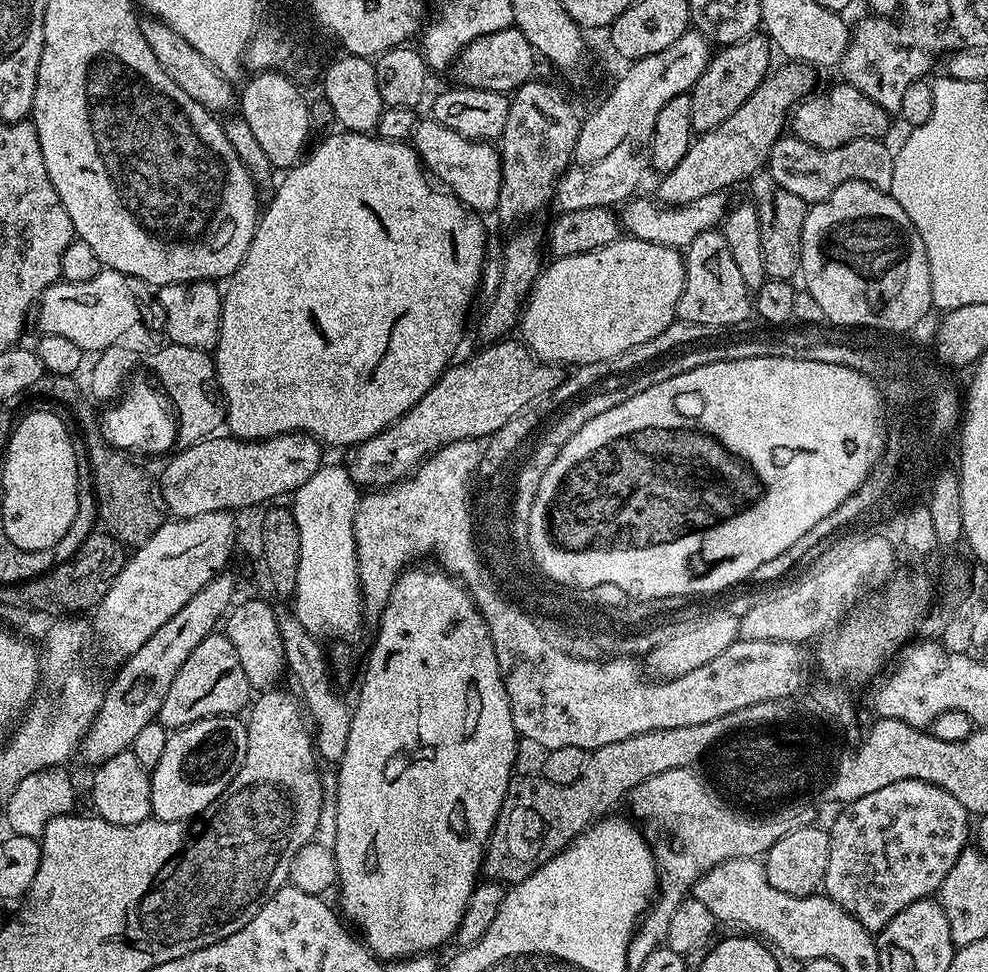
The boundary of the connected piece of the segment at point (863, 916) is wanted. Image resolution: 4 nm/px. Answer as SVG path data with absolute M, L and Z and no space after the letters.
M893 782L890 786L882 786L882 790L874 790L874 794L866 794L866 798L843 805L839 810L841 812L830 824L828 833L830 858L826 861L822 892L842 906L842 910L858 918L866 931L873 934L889 924L894 914L902 914L906 906L935 897L942 882L946 882L946 874L950 874L954 862L958 862L958 854L970 844L970 814L954 794L930 782Z

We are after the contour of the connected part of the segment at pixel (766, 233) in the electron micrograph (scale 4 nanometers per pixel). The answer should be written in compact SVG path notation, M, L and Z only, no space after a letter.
M761 170L752 177L750 187L762 234L762 262L766 266L767 279L792 280L799 277L802 226L806 222L809 205L805 204L802 198L798 198L798 194L790 194L790 190L778 186L778 182L774 182L766 170Z

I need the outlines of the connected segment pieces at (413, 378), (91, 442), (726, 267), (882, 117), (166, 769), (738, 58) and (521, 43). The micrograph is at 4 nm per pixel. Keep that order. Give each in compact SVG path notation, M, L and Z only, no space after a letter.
M340 130L337 133L337 136L332 136L333 134L325 135L321 139L325 140L313 150L312 157L310 157L310 152L307 158L301 159L299 163L283 173L284 181L277 186L276 193L272 196L272 201L266 204L266 207L263 209L256 225L256 233L250 242L243 262L239 264L227 281L227 284L229 283L228 289L225 287L222 292L224 305L222 306L222 318L220 319L220 337L214 349L214 363L216 365L218 392L222 397L222 412L226 417L226 428L228 424L229 429L227 428L227 431L237 440L268 440L272 436L286 436L296 433L311 436L325 445L337 444L338 447L348 450L364 440L374 438L374 434L378 434L384 428L389 428L398 417L405 416L432 389L433 384L444 373L445 368L449 367L450 361L453 359L451 356L456 352L456 324L463 322L464 315L467 314L468 307L472 304L472 295L478 292L478 289L481 287L481 272L484 268L486 247L484 224L480 221L483 219L473 212L471 208L467 208L451 192L437 186L435 183L432 183L433 185L428 184L428 180L430 181L429 173L424 165L421 164L420 156L411 143L402 140L381 140L375 135L363 132Z
M44 374L38 378L35 391L44 396L53 396L56 400L68 404L68 408L80 419L79 427L86 433L88 442L88 461L92 467L92 484L96 487L96 511L99 521L108 527L111 535L123 545L139 546L145 544L161 526L161 505L154 495L154 488L148 485L144 472L123 451L113 448L100 435L98 412L84 401L84 396L72 385L71 379L63 376Z
M723 231L698 234L698 238L690 242L683 257L684 289L680 301L676 303L676 315L679 319L704 324L709 330L716 330L740 324L748 315L753 315L754 304L750 299L750 289L730 254L730 246L726 246Z
M837 82L833 88L819 92L805 96L791 113L790 128L799 140L810 142L810 146L818 146L822 150L830 150L846 146L846 142L854 142L858 138L879 140L887 137L889 113L884 112L882 106L870 102L862 90Z
M239 715L215 716L202 718L185 728L177 728L169 735L166 750L162 750L162 758L158 758L158 766L151 769L152 816L157 820L185 822L191 816L199 817L230 786L232 779L238 774L240 764L246 758L246 738L248 730L245 721Z
M760 34L748 36L737 44L725 44L717 52L720 53L709 59L706 70L702 70L702 78L698 78L690 93L690 118L693 133L696 134L722 126L722 122L726 122L726 118L730 118L730 114L734 114L734 110L738 110L738 106L742 106L742 102L754 94L754 90L758 90L770 71L774 57L769 41Z
M515 26L494 30L482 38L474 38L459 54L454 64L454 73L466 88L481 88L511 94L521 88L527 80L533 79L538 54L526 42L526 34Z

